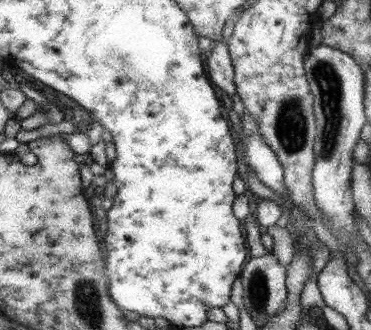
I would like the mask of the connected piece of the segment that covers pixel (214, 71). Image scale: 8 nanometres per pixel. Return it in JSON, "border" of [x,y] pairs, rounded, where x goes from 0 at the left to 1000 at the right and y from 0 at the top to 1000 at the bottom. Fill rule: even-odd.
{"border":[[[598,112],[582,127],[566,164],[555,167],[553,215],[566,245],[623,294],[633,282],[631,215],[617,155]]]}

